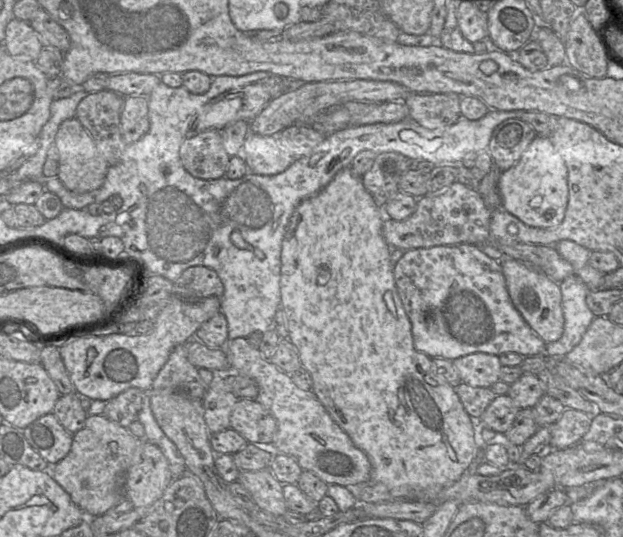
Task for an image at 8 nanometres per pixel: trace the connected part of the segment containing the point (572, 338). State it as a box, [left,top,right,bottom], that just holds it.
[546,275,595,358]

